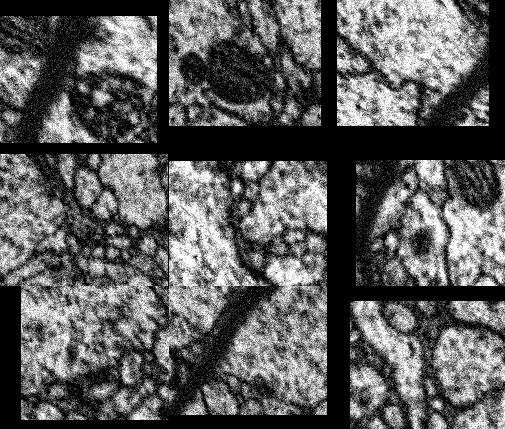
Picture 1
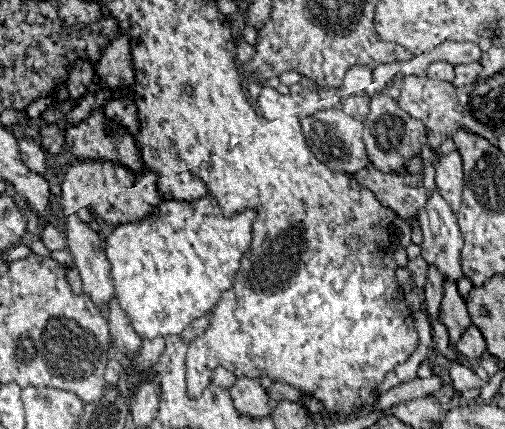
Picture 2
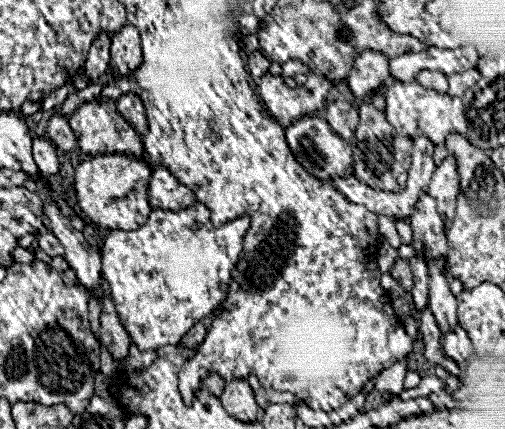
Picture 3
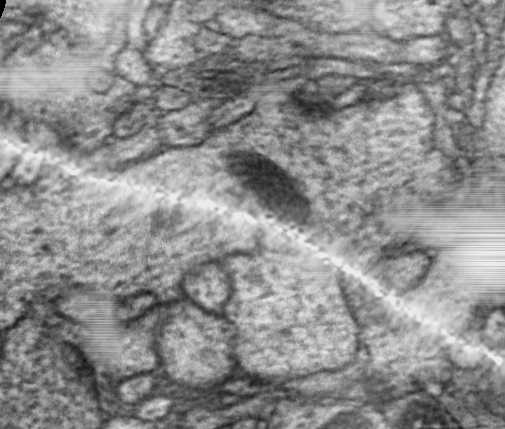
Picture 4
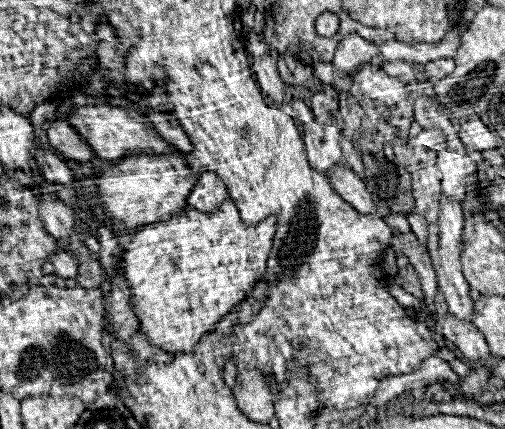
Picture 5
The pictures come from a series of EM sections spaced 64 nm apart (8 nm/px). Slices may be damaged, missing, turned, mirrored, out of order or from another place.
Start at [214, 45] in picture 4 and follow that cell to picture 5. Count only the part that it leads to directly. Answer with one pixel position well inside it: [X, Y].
[402, 115]

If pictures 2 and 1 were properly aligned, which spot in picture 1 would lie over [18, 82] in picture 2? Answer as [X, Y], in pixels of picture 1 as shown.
[68, 354]

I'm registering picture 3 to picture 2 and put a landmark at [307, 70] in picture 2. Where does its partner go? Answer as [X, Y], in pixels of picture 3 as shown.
[311, 58]

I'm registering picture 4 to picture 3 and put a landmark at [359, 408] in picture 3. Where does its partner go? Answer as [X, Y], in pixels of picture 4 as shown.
[468, 156]

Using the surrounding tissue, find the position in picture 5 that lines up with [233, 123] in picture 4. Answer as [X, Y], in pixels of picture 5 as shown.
[341, 196]

